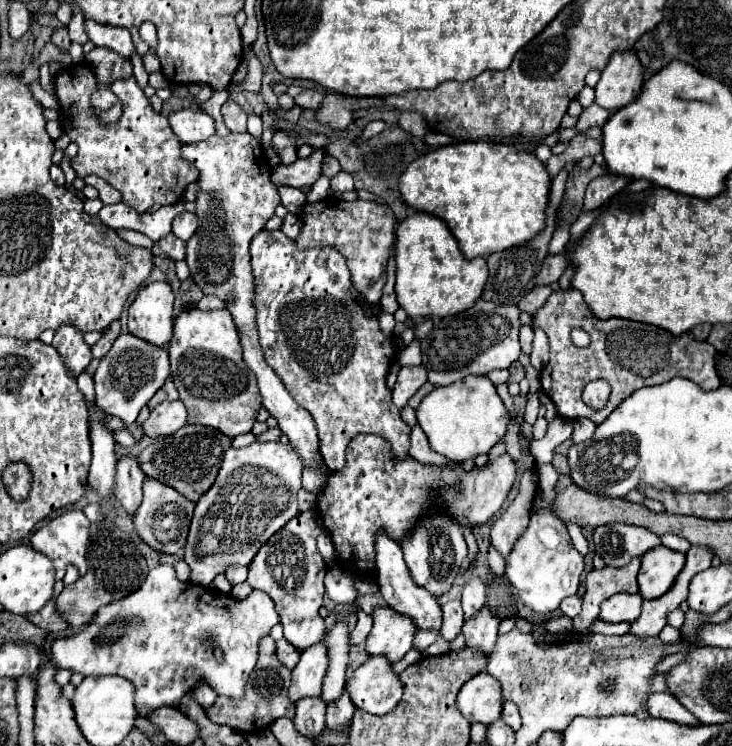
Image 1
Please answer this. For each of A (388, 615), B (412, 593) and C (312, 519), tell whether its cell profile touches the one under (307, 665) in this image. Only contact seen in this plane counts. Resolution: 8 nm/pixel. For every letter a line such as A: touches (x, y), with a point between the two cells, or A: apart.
A: apart
B: apart
C: touches (314, 643)

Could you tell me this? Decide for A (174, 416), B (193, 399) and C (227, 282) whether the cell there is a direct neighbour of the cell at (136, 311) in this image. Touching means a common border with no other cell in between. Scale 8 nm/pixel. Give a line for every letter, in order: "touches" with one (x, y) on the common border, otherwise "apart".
A: apart
B: touches (172, 333)
C: apart

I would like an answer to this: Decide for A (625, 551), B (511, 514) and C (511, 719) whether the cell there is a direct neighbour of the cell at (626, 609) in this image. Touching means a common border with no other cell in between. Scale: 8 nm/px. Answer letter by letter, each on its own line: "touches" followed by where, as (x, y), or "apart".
A: apart
B: apart
C: apart

